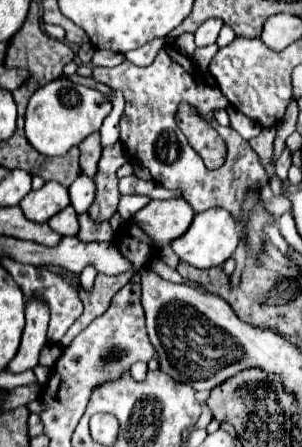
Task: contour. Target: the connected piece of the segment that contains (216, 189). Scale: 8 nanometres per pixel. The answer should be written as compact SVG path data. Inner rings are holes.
M166 44L150 66L140 68L126 60L116 68L94 68L94 78L96 82L122 90L126 98L126 110L120 118L120 142L126 146L126 152L132 158L150 170L152 178L160 186L182 190L184 200L198 212L220 206L232 212L232 216L238 220L240 206L246 200L248 190L260 190L266 184L266 172L250 144L234 128L224 128L214 120L212 112L226 108L228 100L218 88L212 88L204 82L202 72L196 72L196 66L188 56L182 56L174 46ZM180 102L190 102L196 106L198 112L212 124L212 128L226 138L228 156L218 170L208 170L204 166L202 158L192 150L176 126L174 116Z

